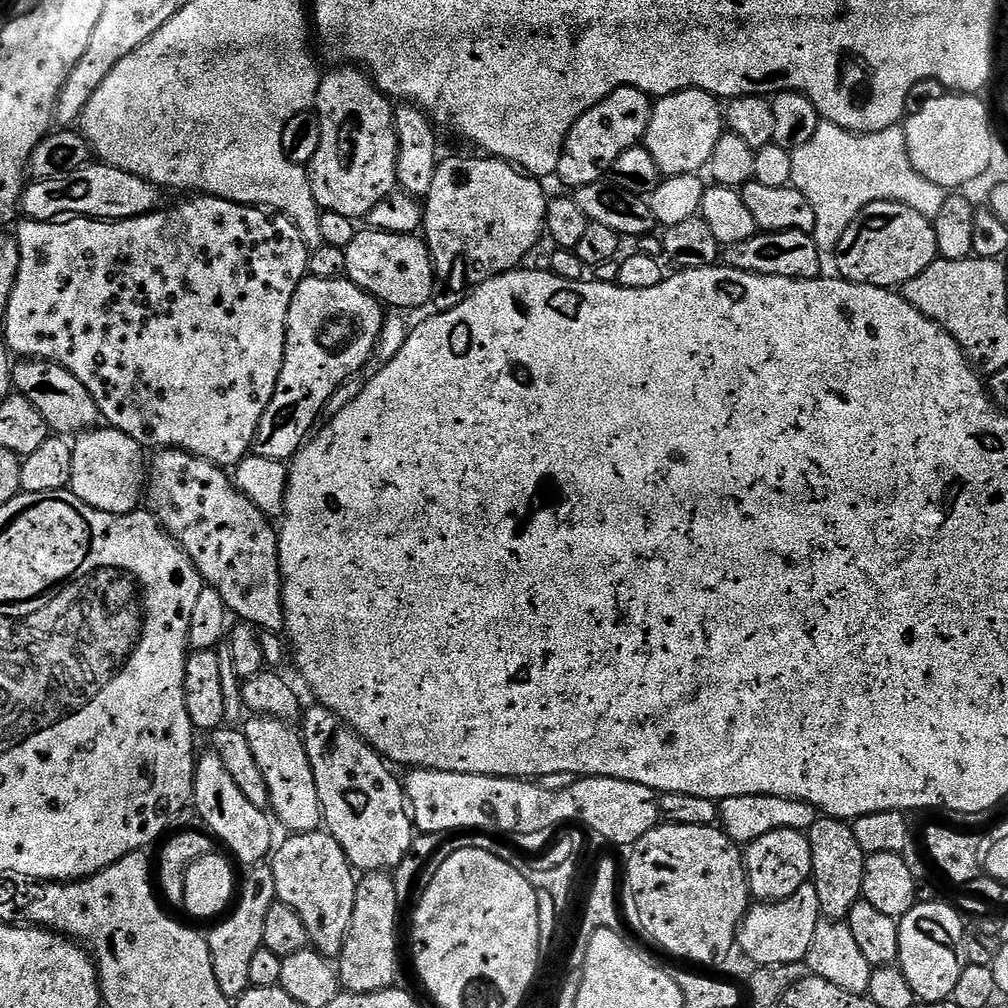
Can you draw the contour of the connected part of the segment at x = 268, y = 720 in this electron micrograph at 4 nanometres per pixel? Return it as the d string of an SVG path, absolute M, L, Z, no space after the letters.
M259 714L249 715L242 724L246 742L250 742L250 750L254 750L254 758L258 758L262 778L266 778L268 789L272 792L271 815L278 824L280 819L281 826L289 828L289 833L315 832L324 818L318 786L314 786L314 770L304 749L304 737L292 728L295 727L289 721Z

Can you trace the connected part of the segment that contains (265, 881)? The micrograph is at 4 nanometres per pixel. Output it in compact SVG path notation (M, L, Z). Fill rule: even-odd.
M271 863L251 865L245 872L248 873L245 876L243 873L234 907L206 932L214 962L214 978L218 978L218 987L222 989L222 994L226 994L233 1002L239 1000L243 992L247 992L250 987L250 961L254 954L258 954L258 950L264 947L262 929L266 927L266 914L270 914L270 906L278 903Z

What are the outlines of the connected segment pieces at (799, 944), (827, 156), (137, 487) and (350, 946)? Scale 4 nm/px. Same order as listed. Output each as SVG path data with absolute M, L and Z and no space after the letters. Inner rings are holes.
M809 882L794 890L794 894L785 900L753 903L736 931L736 948L750 963L761 964L764 970L770 966L791 966L804 962L810 942L813 941L814 930L821 919L818 890L814 890Z
M824 122L803 156L798 168L798 184L810 206L814 206L821 245L838 243L847 234L848 227L856 219L861 219L863 208L871 209L878 204L905 204L929 218L942 214L944 209L945 189L918 174L899 127L889 128L886 132L861 134Z
M111 426L104 428L85 433L75 441L70 491L82 498L82 502L94 506L94 510L131 516L146 496L146 450L125 432Z
M388 872L367 873L357 883L354 914L350 918L348 933L342 942L342 950L338 957L340 987L343 991L370 994L397 987L399 980L396 979L400 976L400 948L396 945L396 931L400 928L400 912L402 912L402 905L398 902L396 882Z

